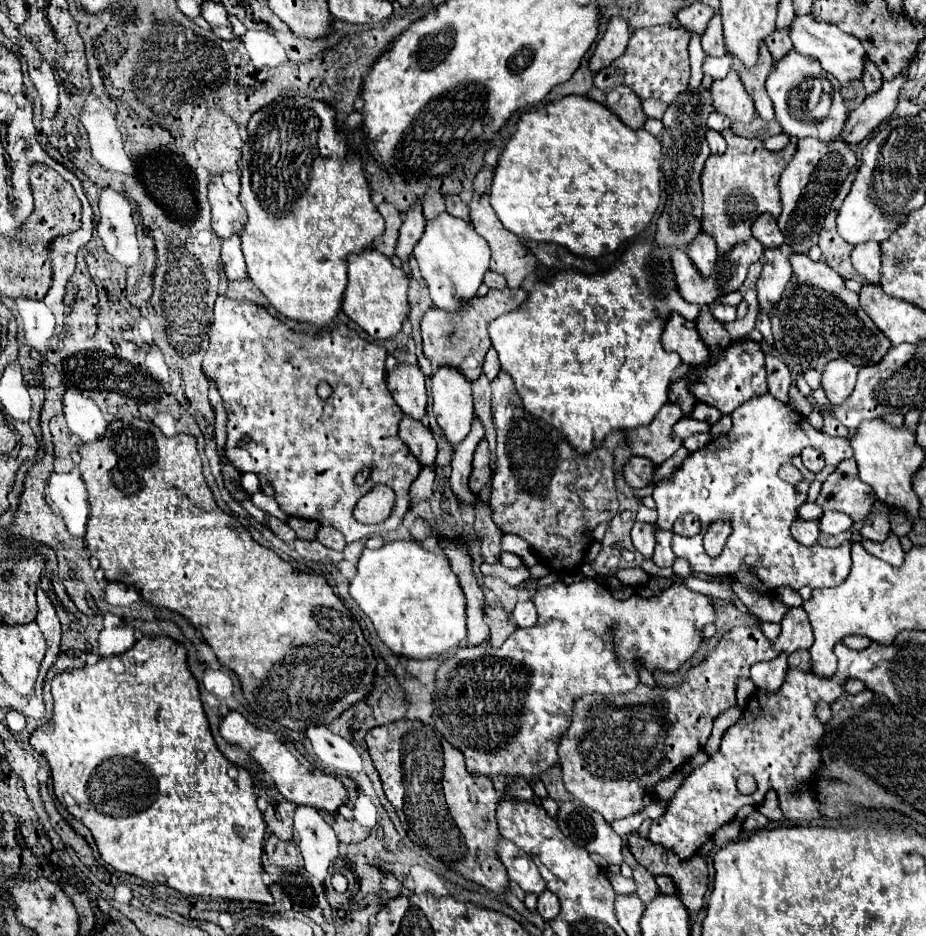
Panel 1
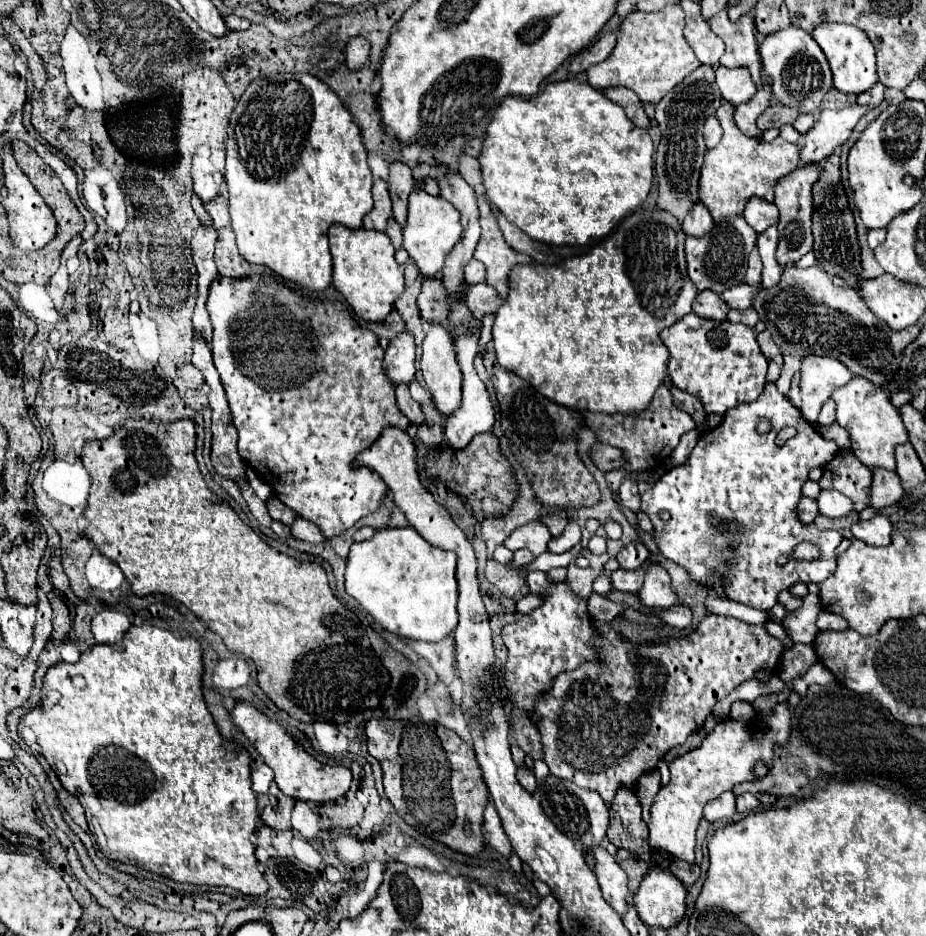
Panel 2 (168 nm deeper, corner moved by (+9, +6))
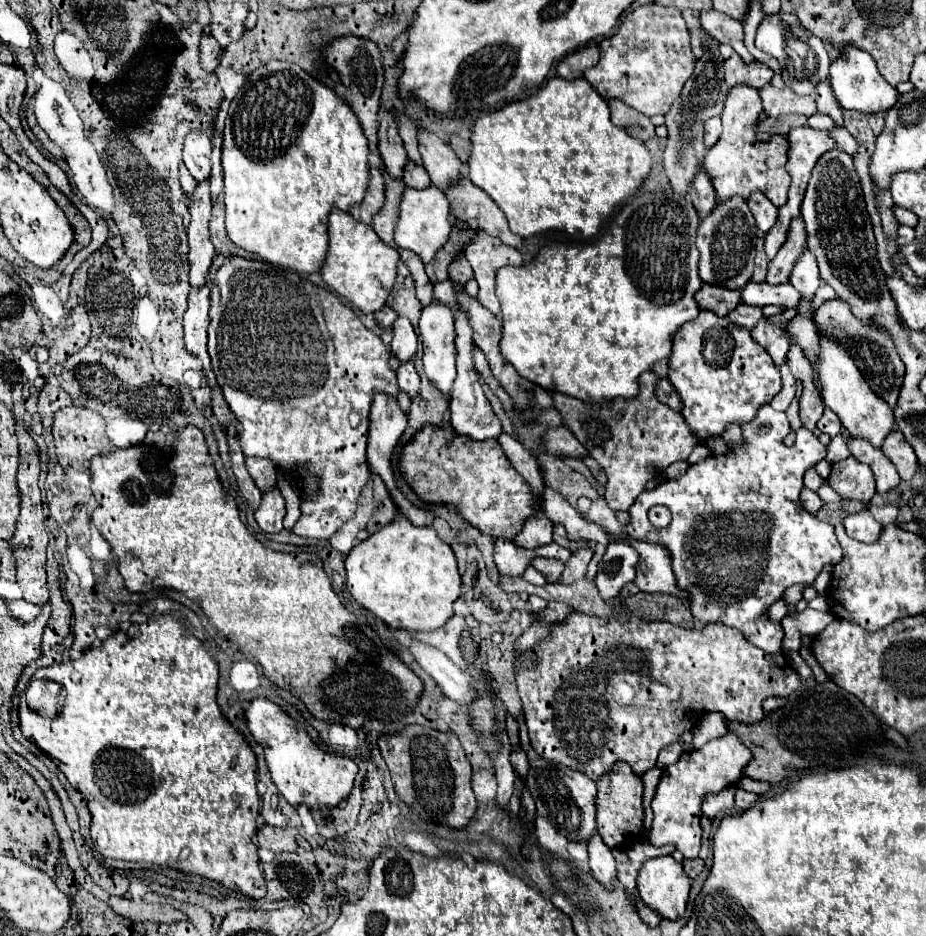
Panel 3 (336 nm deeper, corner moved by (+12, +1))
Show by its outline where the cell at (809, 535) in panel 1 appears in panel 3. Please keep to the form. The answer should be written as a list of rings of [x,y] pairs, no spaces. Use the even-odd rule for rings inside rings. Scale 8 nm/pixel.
[[[808,488],[802,490],[802,494],[800,494],[800,504],[802,504],[802,508],[804,508],[806,512],[810,512],[810,514],[816,514],[816,512],[822,508],[822,502],[820,502],[818,494],[812,492],[812,490],[808,490]]]

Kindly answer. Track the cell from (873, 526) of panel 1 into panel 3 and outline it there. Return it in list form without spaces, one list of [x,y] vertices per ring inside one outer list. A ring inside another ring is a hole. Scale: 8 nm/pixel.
[[[850,438],[848,448],[850,448],[850,454],[858,462],[864,462],[872,468],[872,472],[876,476],[876,492],[878,494],[890,492],[892,488],[896,488],[900,484],[900,476],[898,476],[896,468],[892,466],[892,462],[888,462],[888,458],[880,450],[876,450],[874,446],[868,446],[868,442],[860,442],[854,438]]]

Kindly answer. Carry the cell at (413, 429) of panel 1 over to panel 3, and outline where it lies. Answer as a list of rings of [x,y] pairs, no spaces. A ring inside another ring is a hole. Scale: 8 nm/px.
[[[408,362],[408,364],[400,366],[396,372],[398,372],[398,388],[402,392],[406,392],[408,396],[416,396],[420,392],[420,376],[418,376],[414,364]]]

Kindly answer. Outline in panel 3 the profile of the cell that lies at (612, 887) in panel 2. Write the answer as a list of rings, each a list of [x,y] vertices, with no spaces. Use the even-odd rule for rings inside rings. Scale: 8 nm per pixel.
[[[594,834],[588,840],[588,854],[590,854],[592,876],[606,890],[612,890],[614,888],[614,880],[616,880],[616,860],[614,860],[610,848],[604,846],[604,842],[602,842],[602,838],[598,834]]]

